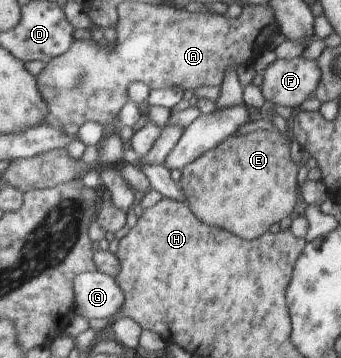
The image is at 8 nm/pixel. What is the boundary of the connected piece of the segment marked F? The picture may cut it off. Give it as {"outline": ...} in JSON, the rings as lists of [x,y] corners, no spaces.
{"outline":[[[302,56],[294,59],[277,59],[263,73],[262,95],[266,101],[298,110],[310,94],[315,94],[322,71],[316,59]]]}

